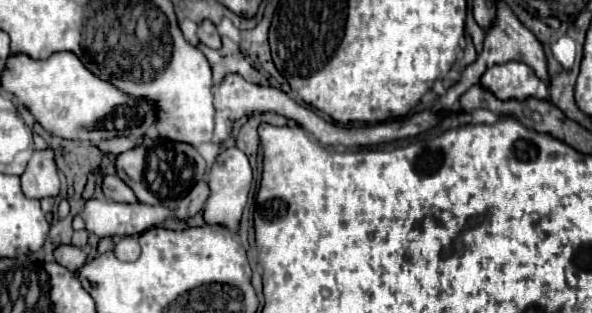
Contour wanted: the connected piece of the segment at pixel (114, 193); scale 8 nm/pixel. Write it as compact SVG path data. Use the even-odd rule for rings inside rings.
M110 175L102 177L102 191L112 201L126 201L126 203L136 201L132 189L120 177L110 177Z

